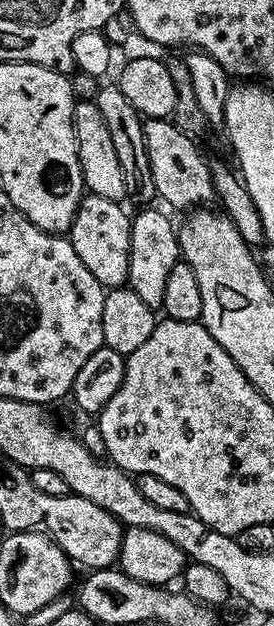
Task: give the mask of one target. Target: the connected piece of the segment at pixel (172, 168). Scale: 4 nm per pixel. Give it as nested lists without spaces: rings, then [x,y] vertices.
[[[170,119],[147,120],[143,126],[145,146],[149,150],[149,170],[153,174],[155,195],[175,208],[199,210],[216,199],[211,165],[208,157],[199,153],[194,139],[182,132]]]

